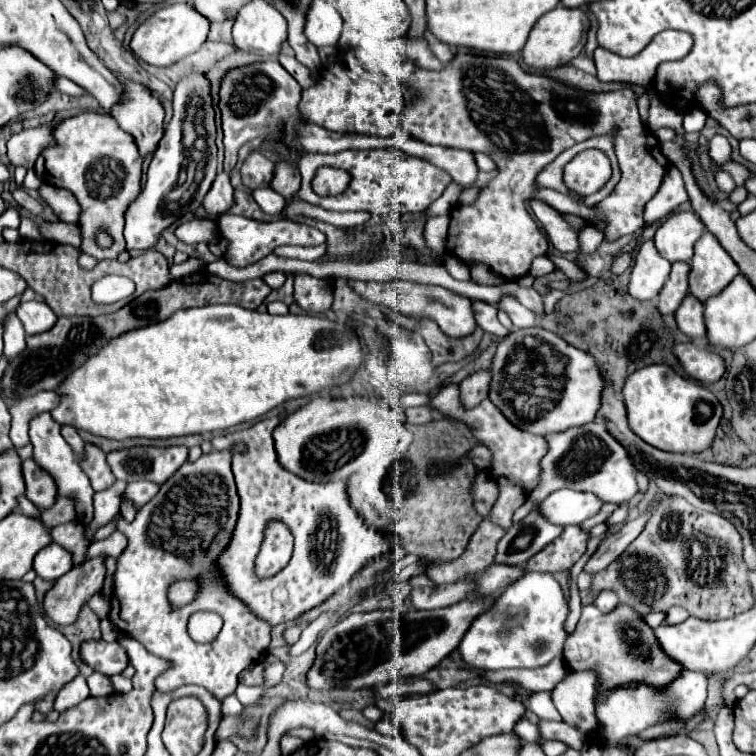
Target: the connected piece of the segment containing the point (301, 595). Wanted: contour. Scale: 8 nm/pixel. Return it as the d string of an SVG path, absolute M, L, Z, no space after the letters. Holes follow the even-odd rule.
M267 418L253 424L247 430L239 430L225 436L215 436L211 440L215 450L227 450L235 442L245 442L249 446L247 454L233 456L233 474L237 482L237 494L241 500L239 518L233 530L233 536L225 550L217 558L219 576L225 582L225 588L243 600L243 604L259 618L269 622L271 626L279 622L295 620L301 612L321 604L333 592L337 592L347 584L347 580L371 558L381 556L389 548L393 548L391 538L383 538L383 534L369 530L363 520L355 514L355 510L347 502L345 482L307 482L277 462L275 448L273 448L273 430L281 422L281 418ZM323 516L328 516L337 524L339 542L335 555L330 564L319 564L319 556L315 546L317 530L323 522ZM277 518L283 520L293 536L295 536L295 550L291 562L273 578L255 580L253 576L253 560L255 560L264 538L267 520Z

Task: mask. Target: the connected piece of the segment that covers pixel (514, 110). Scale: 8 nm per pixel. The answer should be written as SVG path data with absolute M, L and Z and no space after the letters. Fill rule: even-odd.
M341 52L341 56L343 60L329 64L319 82L303 92L299 110L307 120L335 132L369 136L405 132L427 144L483 152L497 164L497 176L479 192L477 200L451 212L447 250L463 262L483 262L505 280L517 280L527 274L533 259L546 254L548 249L546 236L527 211L527 202L541 196L543 202L549 202L559 212L605 222L603 234L611 240L635 234L645 226L643 206L659 190L669 160L661 154L655 134L645 132L631 88L585 94L557 80L527 74L513 58L489 58L467 52L459 52L441 72L421 70L407 58L363 64L355 52ZM399 84L415 90L417 96L395 106L391 94ZM615 126L619 128L615 154L621 166L621 180L595 208L577 204L569 196L537 184L539 172L563 150L591 136L607 134Z

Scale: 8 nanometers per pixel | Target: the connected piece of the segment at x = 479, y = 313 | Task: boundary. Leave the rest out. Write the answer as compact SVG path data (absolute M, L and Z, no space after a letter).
M473 300L473 312L475 312L475 320L477 320L477 326L483 328L485 332L491 332L495 336L507 336L507 328L503 328L497 320L497 308L487 304L487 302L481 302L481 300Z

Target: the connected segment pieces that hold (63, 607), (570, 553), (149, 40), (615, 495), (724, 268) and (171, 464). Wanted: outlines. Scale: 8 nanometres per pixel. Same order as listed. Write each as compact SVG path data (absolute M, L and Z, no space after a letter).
M103 556L71 568L53 584L51 590L45 592L43 598L45 614L57 626L73 624L81 608L91 600L91 596L101 592L103 578L105 578Z
M579 526L565 528L559 538L547 544L541 552L531 556L525 564L527 572L565 572L571 570L573 564L585 554L587 550L587 532Z
M189 2L173 4L173 6L165 6L165 8L157 10L143 24L139 24L139 28L135 30L135 34L129 42L129 48L145 64L171 66L179 60L187 58L189 54L197 52L199 46L205 42L207 32L209 32L207 18L199 16L199 12L195 12L195 8L191 8Z
M601 424L569 428L567 432L547 436L547 454L541 458L541 476L533 490L533 500L543 500L543 496L559 488L591 492L603 504L619 506L637 494L635 468L627 450Z
M705 232L695 242L689 272L689 294L705 302L707 298L719 294L737 274L739 268L733 258L723 250L711 232Z
M133 446L127 450L113 450L107 454L107 462L117 480L151 480L163 484L181 464L187 460L189 450L185 446Z

